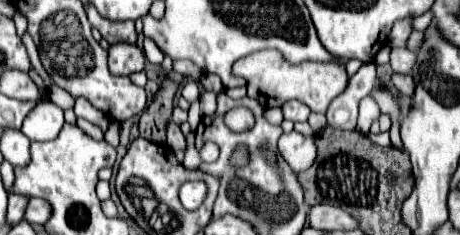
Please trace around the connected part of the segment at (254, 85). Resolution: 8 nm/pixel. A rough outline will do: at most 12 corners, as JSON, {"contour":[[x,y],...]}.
{"contour":[[278,51],[238,59],[234,75],[264,107],[290,99],[326,113],[346,89],[340,63],[286,63]]}

